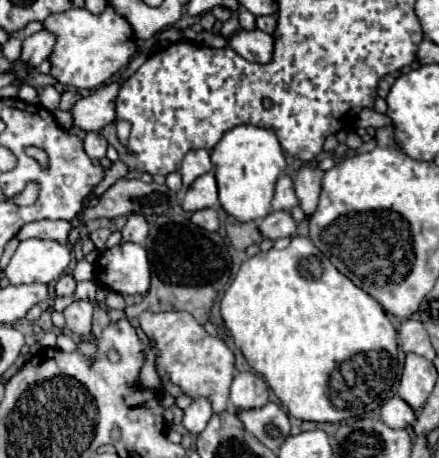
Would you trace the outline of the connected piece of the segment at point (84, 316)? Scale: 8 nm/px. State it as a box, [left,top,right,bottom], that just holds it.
[64,301,94,339]

